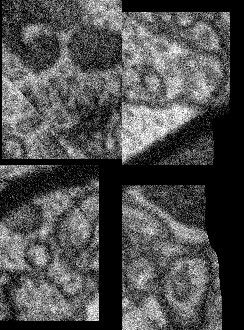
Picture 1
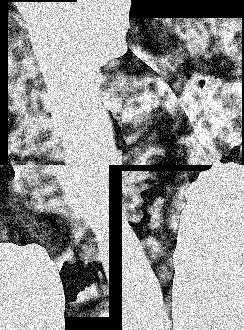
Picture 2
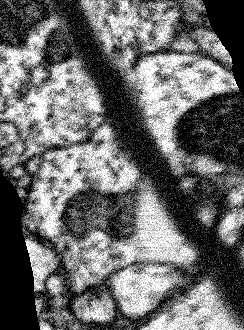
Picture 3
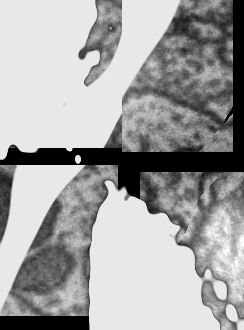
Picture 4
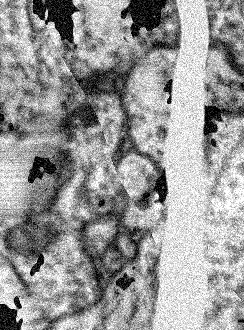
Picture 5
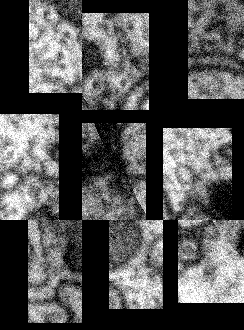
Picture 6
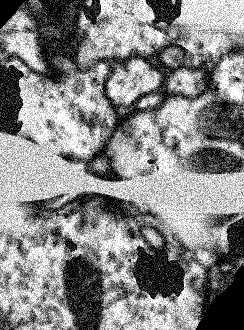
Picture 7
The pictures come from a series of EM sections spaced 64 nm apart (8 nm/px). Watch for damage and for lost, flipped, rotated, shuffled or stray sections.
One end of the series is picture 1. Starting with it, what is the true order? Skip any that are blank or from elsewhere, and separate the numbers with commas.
1, 3, 2, 6, 7, 4, 5

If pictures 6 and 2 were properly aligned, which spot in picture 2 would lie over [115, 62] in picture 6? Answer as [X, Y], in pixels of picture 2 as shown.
[161, 34]

